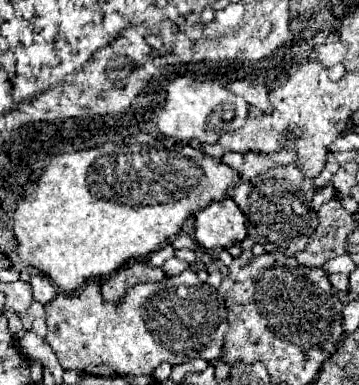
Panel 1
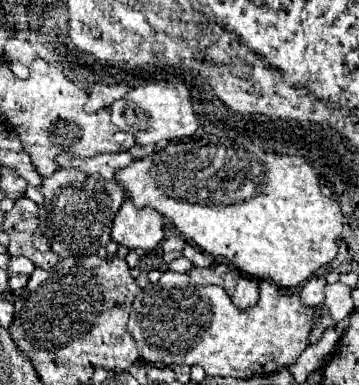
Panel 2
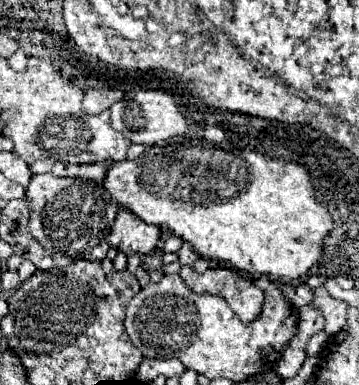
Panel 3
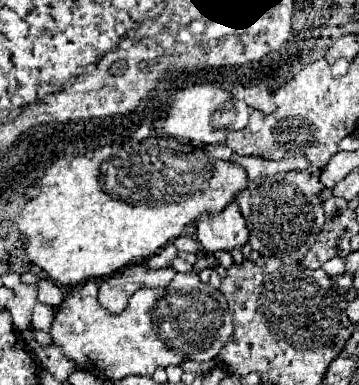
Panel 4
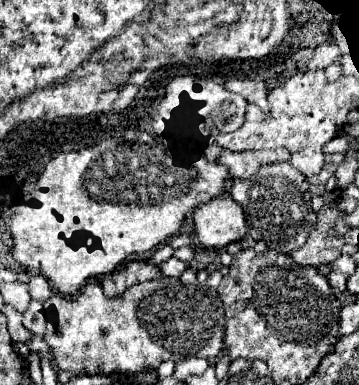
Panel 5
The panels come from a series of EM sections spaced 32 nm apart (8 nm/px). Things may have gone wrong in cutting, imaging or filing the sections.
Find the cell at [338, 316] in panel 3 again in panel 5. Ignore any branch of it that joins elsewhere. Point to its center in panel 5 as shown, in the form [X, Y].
[15, 294]

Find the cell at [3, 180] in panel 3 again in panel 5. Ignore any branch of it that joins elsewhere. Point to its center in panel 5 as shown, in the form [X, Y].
[345, 172]

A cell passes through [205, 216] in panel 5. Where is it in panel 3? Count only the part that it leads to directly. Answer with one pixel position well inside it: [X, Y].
[130, 235]

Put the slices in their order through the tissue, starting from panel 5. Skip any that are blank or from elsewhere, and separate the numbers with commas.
5, 1, 2, 4, 3

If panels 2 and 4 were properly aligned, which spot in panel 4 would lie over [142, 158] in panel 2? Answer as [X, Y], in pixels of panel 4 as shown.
[216, 158]

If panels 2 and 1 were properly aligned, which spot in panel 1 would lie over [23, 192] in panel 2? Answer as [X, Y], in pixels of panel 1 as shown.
[335, 192]

